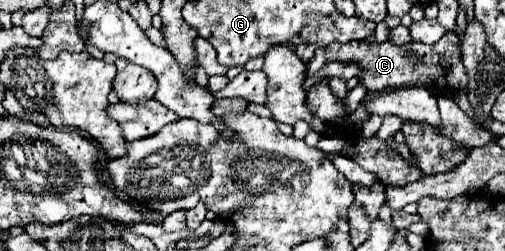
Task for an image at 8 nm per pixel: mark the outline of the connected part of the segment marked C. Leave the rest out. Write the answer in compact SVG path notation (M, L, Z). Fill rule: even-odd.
M447 32L437 44L419 44L411 42L405 46L395 46L393 42L347 42L339 44L333 42L331 46L319 48L315 56L307 62L305 74L311 76L319 72L323 66L331 62L341 62L341 64L355 64L363 70L359 76L359 84L363 84L367 90L383 90L383 88L403 88L407 84L417 84L427 90L431 90L435 96L441 96L447 88L447 94L455 92L469 92L467 86L467 74L461 64L461 52L459 52L459 40L455 32Z

